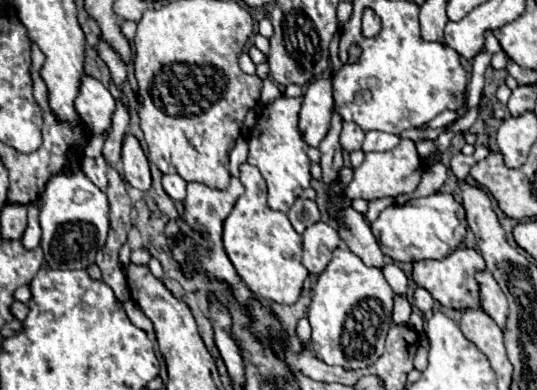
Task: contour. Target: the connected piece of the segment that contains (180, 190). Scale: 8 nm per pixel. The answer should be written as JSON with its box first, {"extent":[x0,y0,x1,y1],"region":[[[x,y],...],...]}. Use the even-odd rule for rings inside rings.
{"extent":[162,174,186,200],"region":[[[168,174],[162,178],[162,186],[166,190],[166,194],[172,198],[172,200],[184,200],[186,196],[186,182],[176,176],[176,174]]]}

